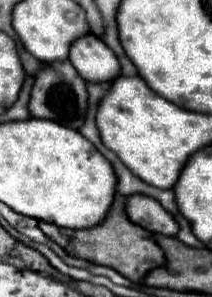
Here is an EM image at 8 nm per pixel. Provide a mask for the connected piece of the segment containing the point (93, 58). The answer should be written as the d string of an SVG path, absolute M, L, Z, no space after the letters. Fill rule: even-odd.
M86 35L72 43L70 63L86 83L108 83L122 75L116 55L102 39L94 35Z

